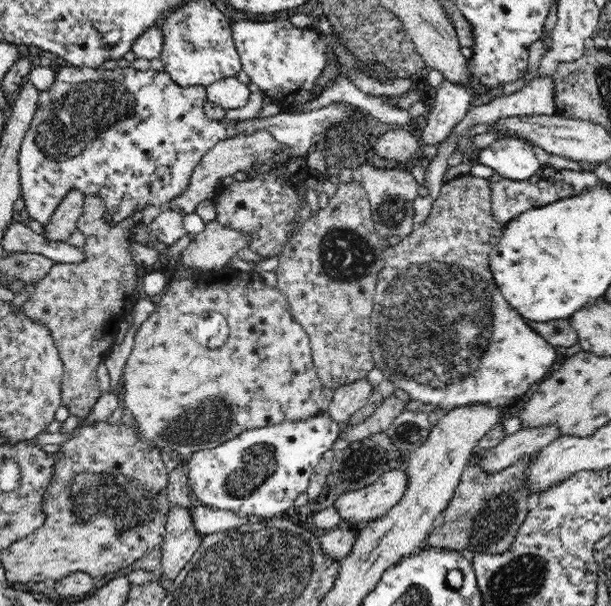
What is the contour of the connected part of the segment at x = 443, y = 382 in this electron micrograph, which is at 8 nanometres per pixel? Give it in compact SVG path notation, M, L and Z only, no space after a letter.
M471 173L460 175L454 177L446 182L443 182L440 188L440 194L438 194L438 198L436 201L433 202L431 209L429 211L428 216L424 220L424 222L419 225L417 228L408 235L405 236L403 239L398 241L395 245L390 245L388 249L383 250L383 257L385 260L384 268L379 272L379 279L377 282L376 292L374 295L374 304L373 304L373 311L371 312L371 356L375 366L378 370L382 371L388 381L392 381L394 385L396 385L397 389L400 389L407 393L410 400L420 401L427 405L432 405L433 408L436 409L443 409L444 411L436 411L440 414L440 412L446 412L454 407L464 406L466 404L494 404L500 402L508 402L511 399L518 399L526 395L526 393L530 390L530 388L534 385L540 384L542 381L546 380L546 374L550 372L552 366L554 366L554 362L556 362L558 356L556 354L556 347L551 345L547 340L544 340L537 332L534 332L528 324L526 324L527 319L525 319L522 315L518 314L516 310L514 310L510 303L504 298L504 295L500 292L496 281L494 280L493 274L489 270L489 254L490 251L498 244L500 237L502 236L505 223L500 222L499 220L495 219L493 215L493 206L492 206L492 189L491 189L491 180L488 178L480 178L479 176L474 176Z

